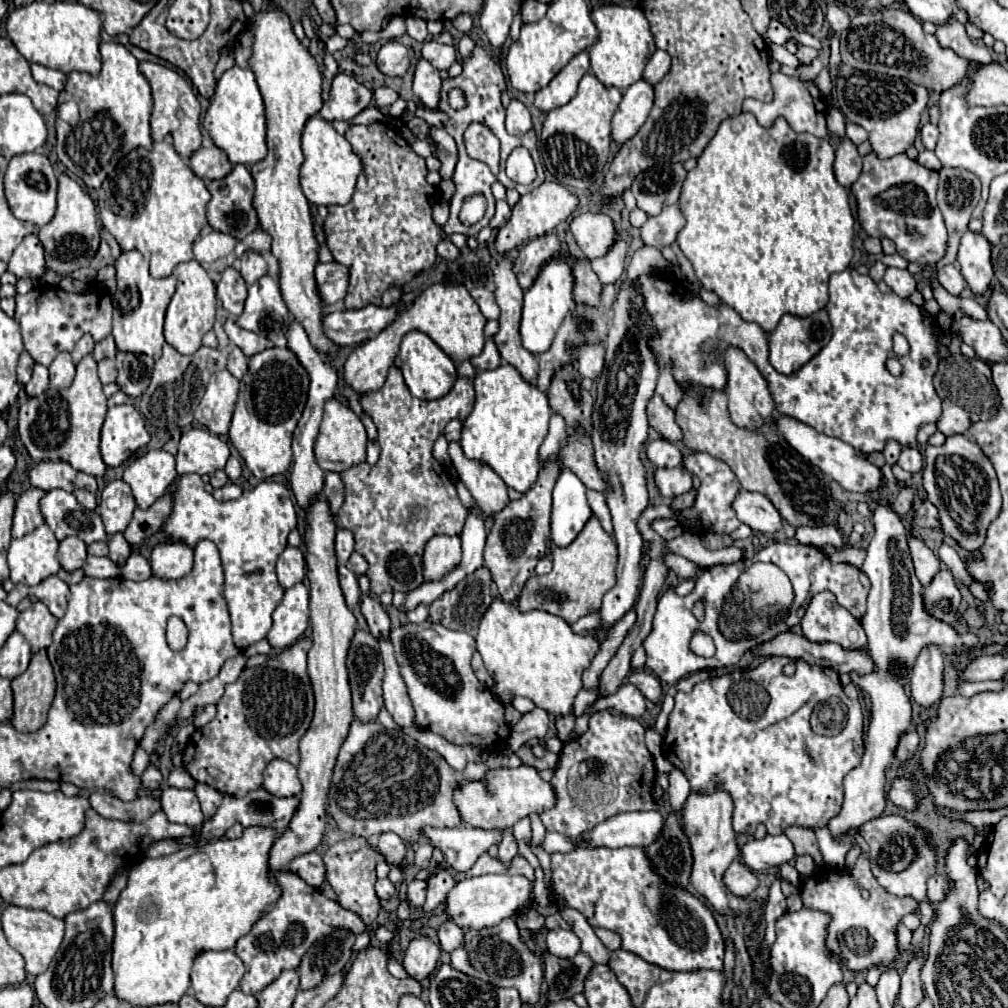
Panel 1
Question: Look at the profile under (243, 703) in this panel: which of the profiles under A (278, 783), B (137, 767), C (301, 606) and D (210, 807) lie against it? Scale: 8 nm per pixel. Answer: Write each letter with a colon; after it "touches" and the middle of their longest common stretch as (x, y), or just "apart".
A: touches (274, 759)
B: apart
C: touches (289, 646)
D: touches (211, 786)

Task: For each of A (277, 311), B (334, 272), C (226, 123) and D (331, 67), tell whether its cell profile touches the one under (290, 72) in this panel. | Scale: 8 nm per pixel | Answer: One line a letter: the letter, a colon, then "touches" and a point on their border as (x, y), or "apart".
A: touches (283, 300)
B: touches (317, 285)
C: touches (264, 115)
D: touches (322, 75)

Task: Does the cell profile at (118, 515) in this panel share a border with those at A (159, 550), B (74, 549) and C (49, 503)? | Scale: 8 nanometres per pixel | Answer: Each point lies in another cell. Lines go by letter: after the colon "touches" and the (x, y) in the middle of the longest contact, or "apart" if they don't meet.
A: apart
B: apart
C: touches (102, 523)

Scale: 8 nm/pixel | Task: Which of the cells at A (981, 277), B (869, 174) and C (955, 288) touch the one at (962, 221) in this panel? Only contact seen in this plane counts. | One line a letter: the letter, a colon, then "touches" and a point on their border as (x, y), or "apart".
A: touches (958, 245)
B: touches (942, 217)
C: touches (946, 264)

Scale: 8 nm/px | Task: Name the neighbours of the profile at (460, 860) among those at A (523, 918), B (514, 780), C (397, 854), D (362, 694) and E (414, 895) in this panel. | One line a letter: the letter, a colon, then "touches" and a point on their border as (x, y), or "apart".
A: apart
B: touches (481, 828)
C: apart
D: apart
E: apart

